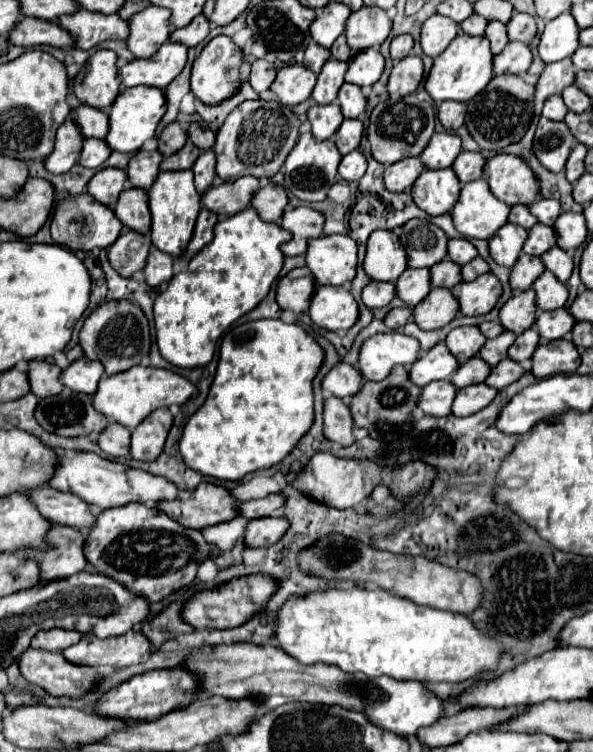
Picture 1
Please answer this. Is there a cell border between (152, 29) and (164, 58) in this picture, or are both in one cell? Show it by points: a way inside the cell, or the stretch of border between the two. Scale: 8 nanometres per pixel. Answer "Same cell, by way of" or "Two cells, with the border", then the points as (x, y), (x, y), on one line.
Two cells, with the border (136, 59), (151, 58), (166, 42), (169, 41)

